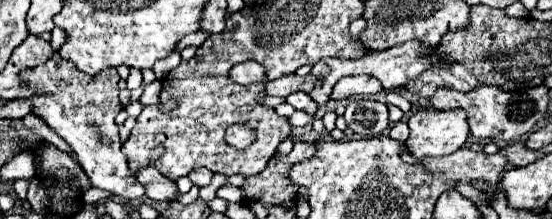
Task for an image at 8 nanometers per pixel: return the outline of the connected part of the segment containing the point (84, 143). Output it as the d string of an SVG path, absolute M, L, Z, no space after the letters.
M55 53L47 63L33 69L23 69L19 77L35 93L31 95L31 113L41 117L71 147L83 171L87 177L91 177L93 187L121 195L127 201L143 197L143 185L127 167L127 159L121 151L119 129L115 125L115 115L121 111L117 87L120 76L116 68L105 69L95 76L83 75L73 67L73 63Z

